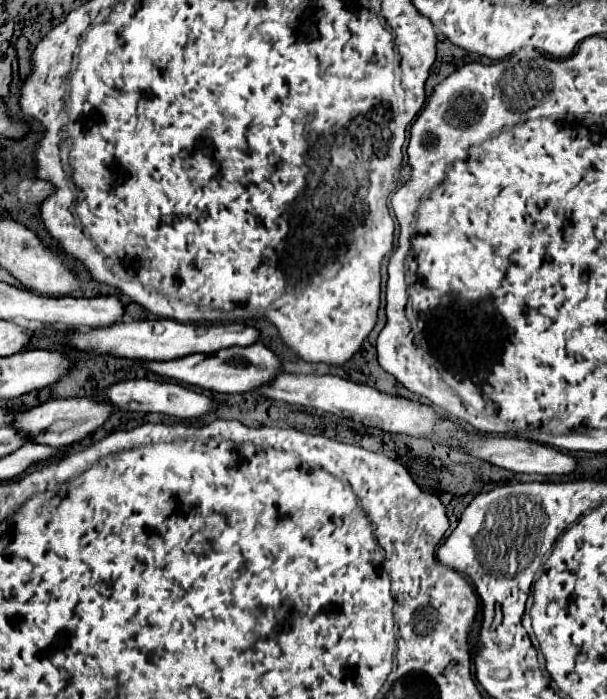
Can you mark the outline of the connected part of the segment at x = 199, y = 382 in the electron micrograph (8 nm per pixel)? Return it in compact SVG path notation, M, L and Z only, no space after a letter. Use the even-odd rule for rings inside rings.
M253 343L249 347L225 347L215 353L191 353L175 361L141 361L141 367L149 373L209 391L245 393L253 387L259 387L261 383L269 383L269 379L273 379L279 373L281 363L271 349L267 349L261 343Z

